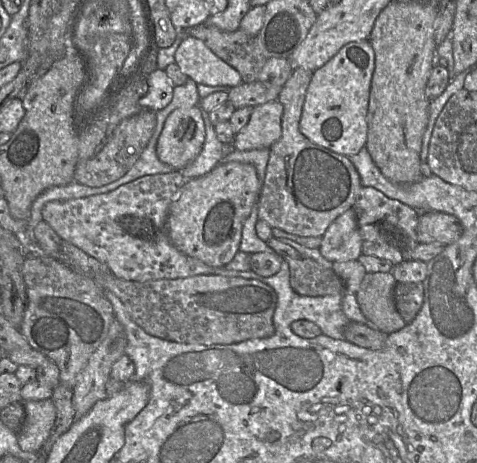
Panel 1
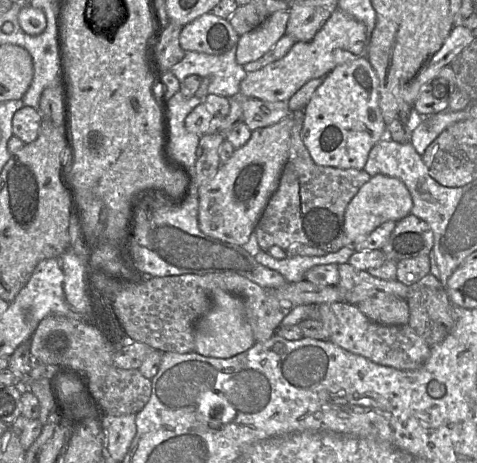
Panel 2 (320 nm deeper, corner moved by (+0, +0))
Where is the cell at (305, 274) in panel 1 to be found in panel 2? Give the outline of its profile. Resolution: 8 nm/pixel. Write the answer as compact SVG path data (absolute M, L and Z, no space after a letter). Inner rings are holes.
M348 262L338 264L338 271L339 281L336 288L341 293L343 302L357 305L377 293L388 293L406 300L408 286L398 280L377 278Z

